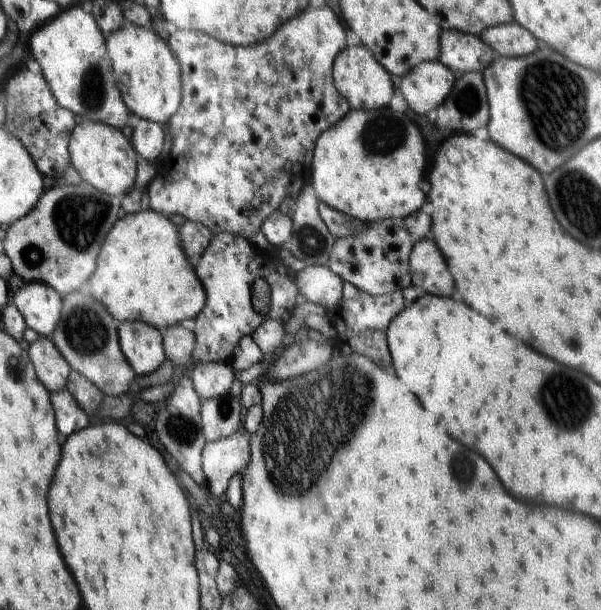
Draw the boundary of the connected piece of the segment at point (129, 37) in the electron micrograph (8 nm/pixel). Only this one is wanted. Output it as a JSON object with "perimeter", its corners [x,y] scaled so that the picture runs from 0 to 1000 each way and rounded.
{"perimeter":[[[208,34],[176,62],[176,80],[190,130],[218,190],[266,205],[281,200],[298,177],[303,152],[300,108],[283,75],[253,46],[240,48]]]}

